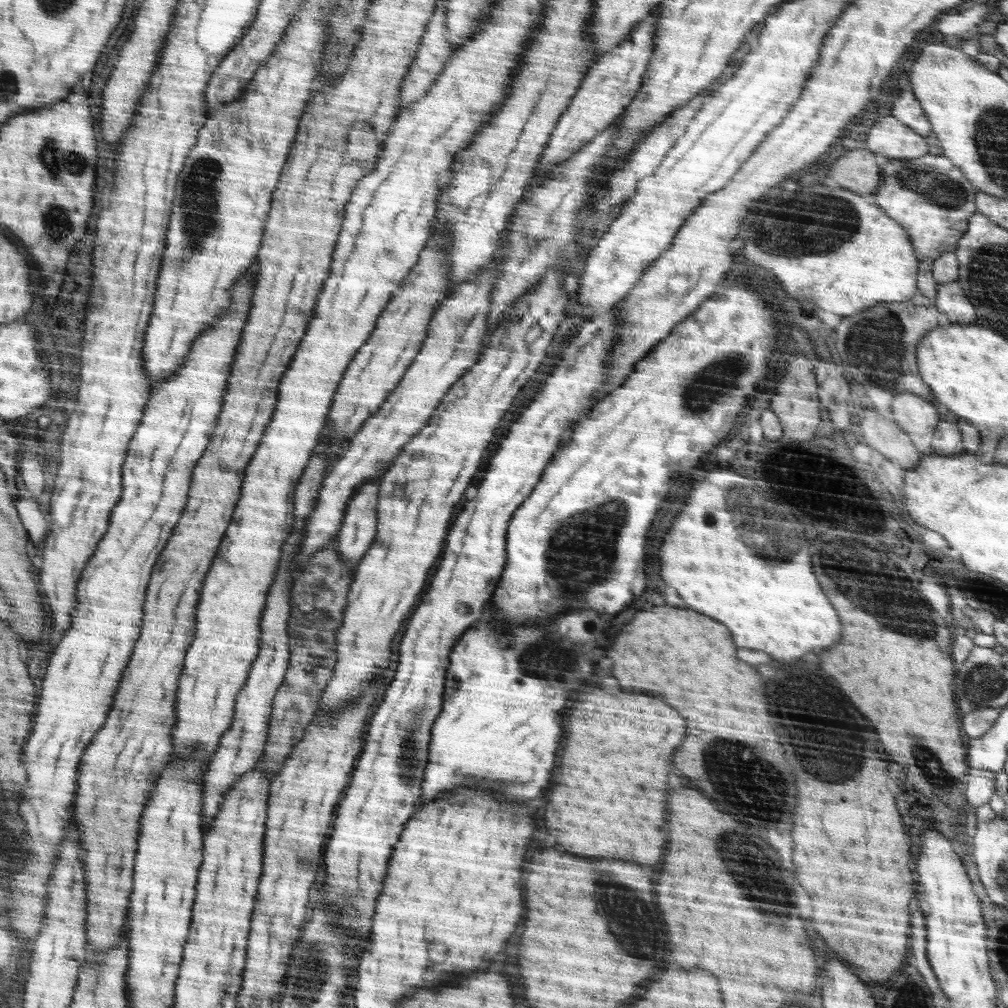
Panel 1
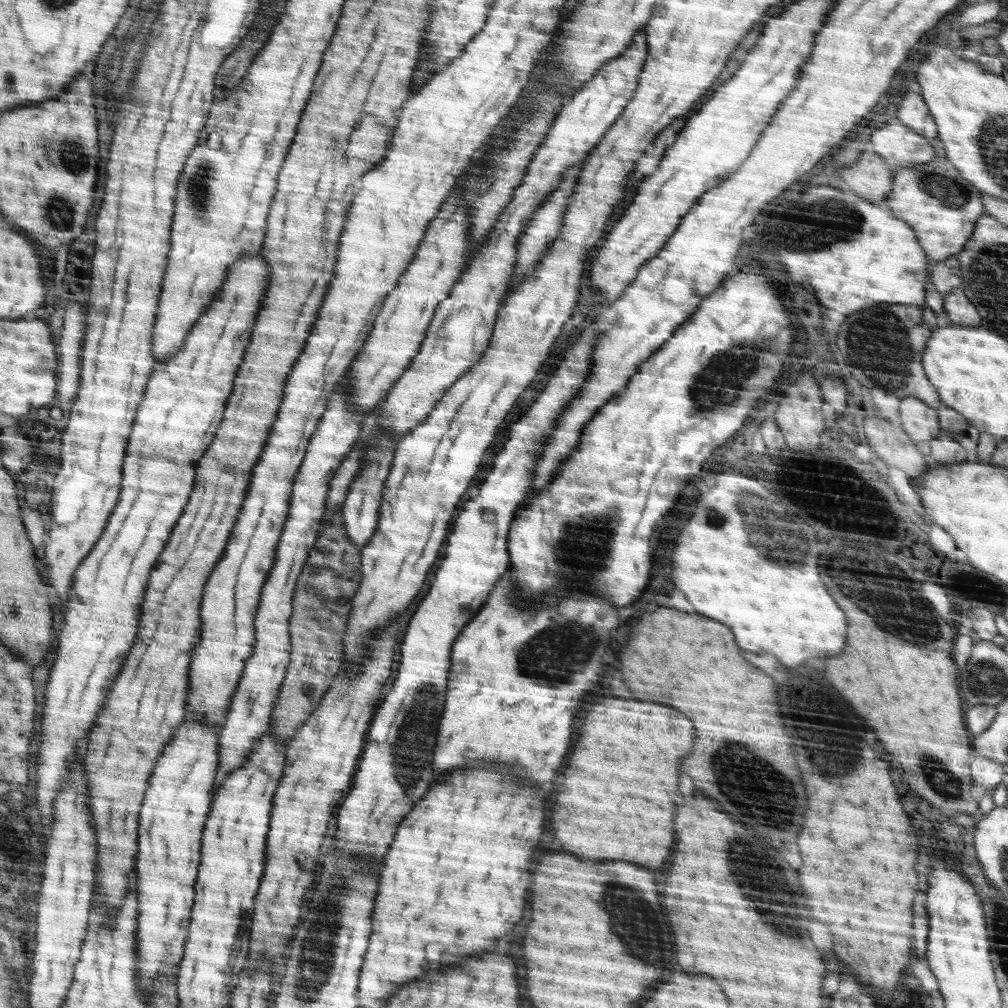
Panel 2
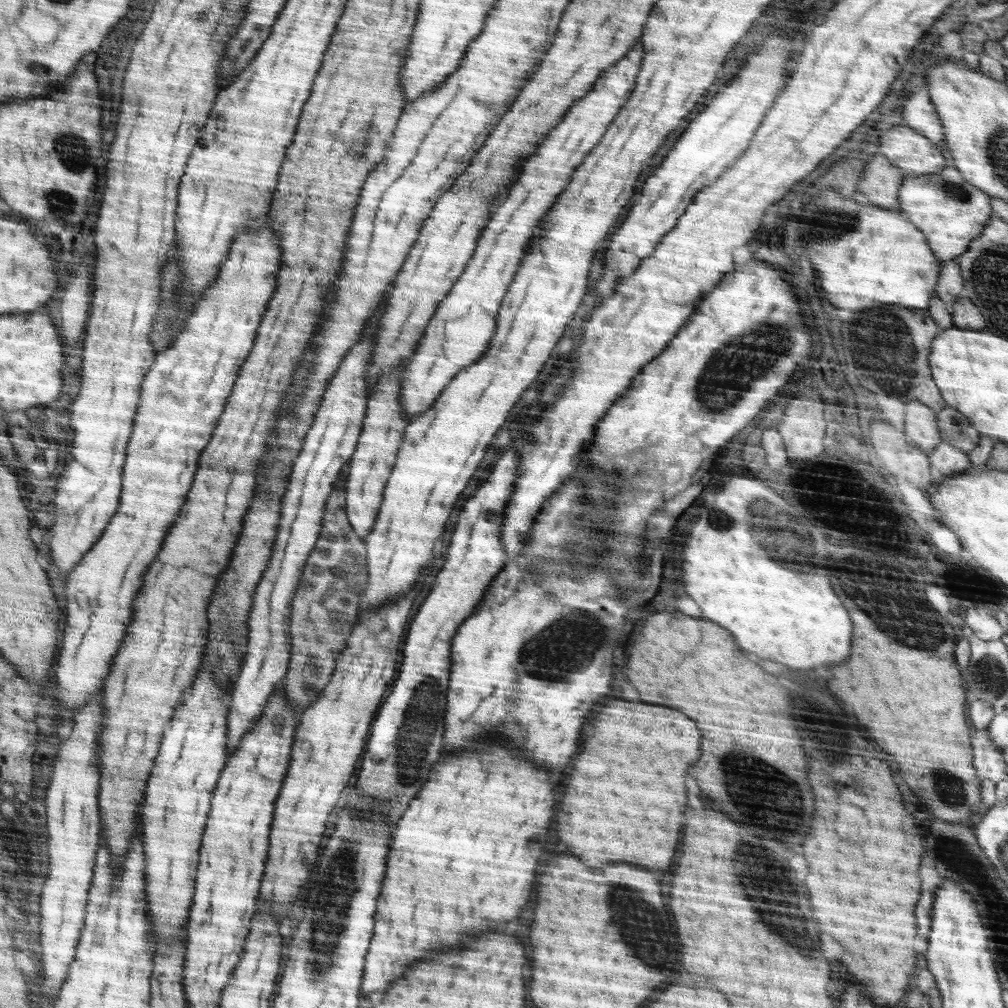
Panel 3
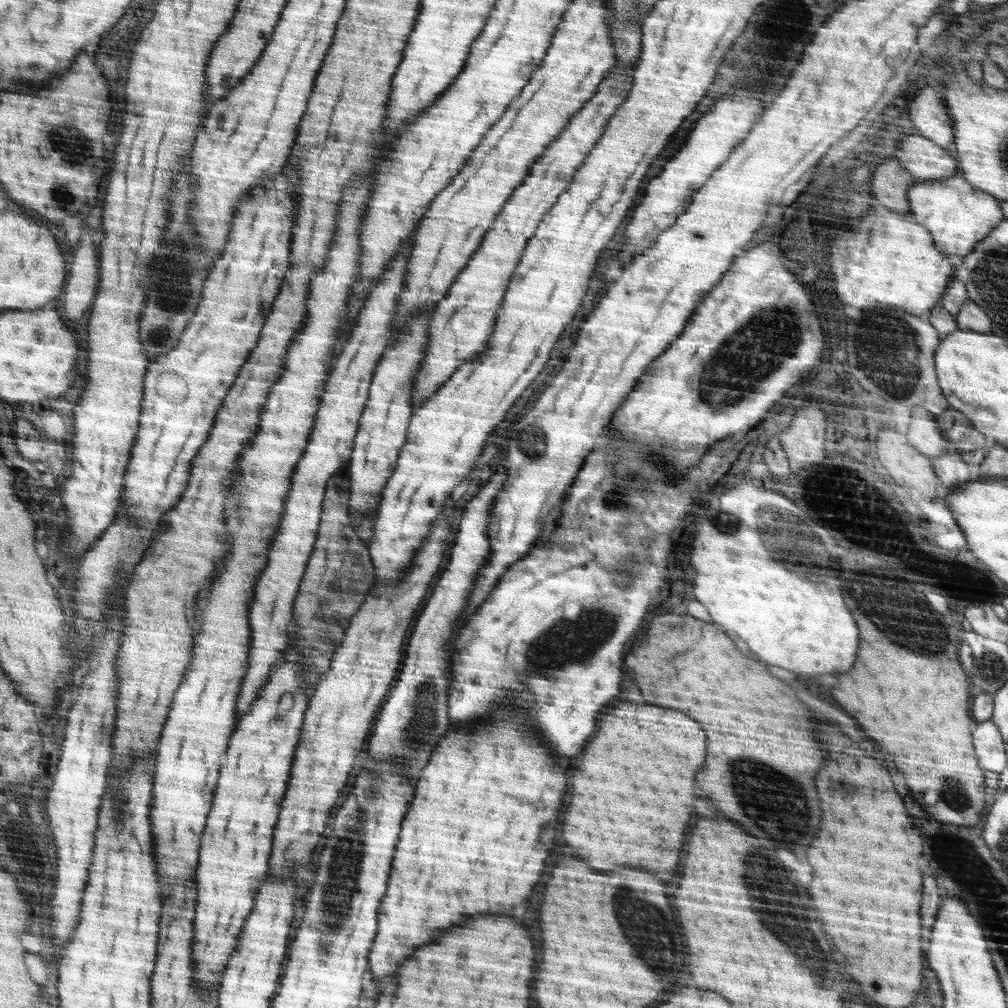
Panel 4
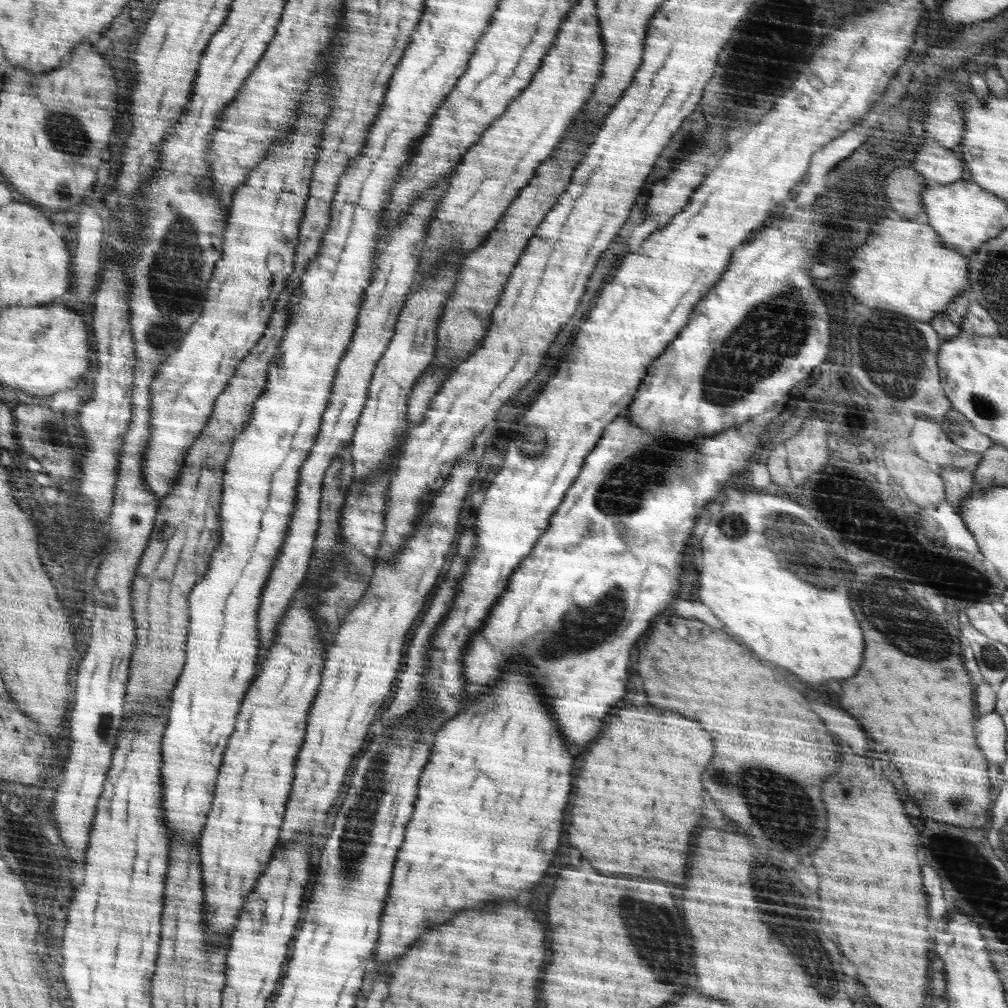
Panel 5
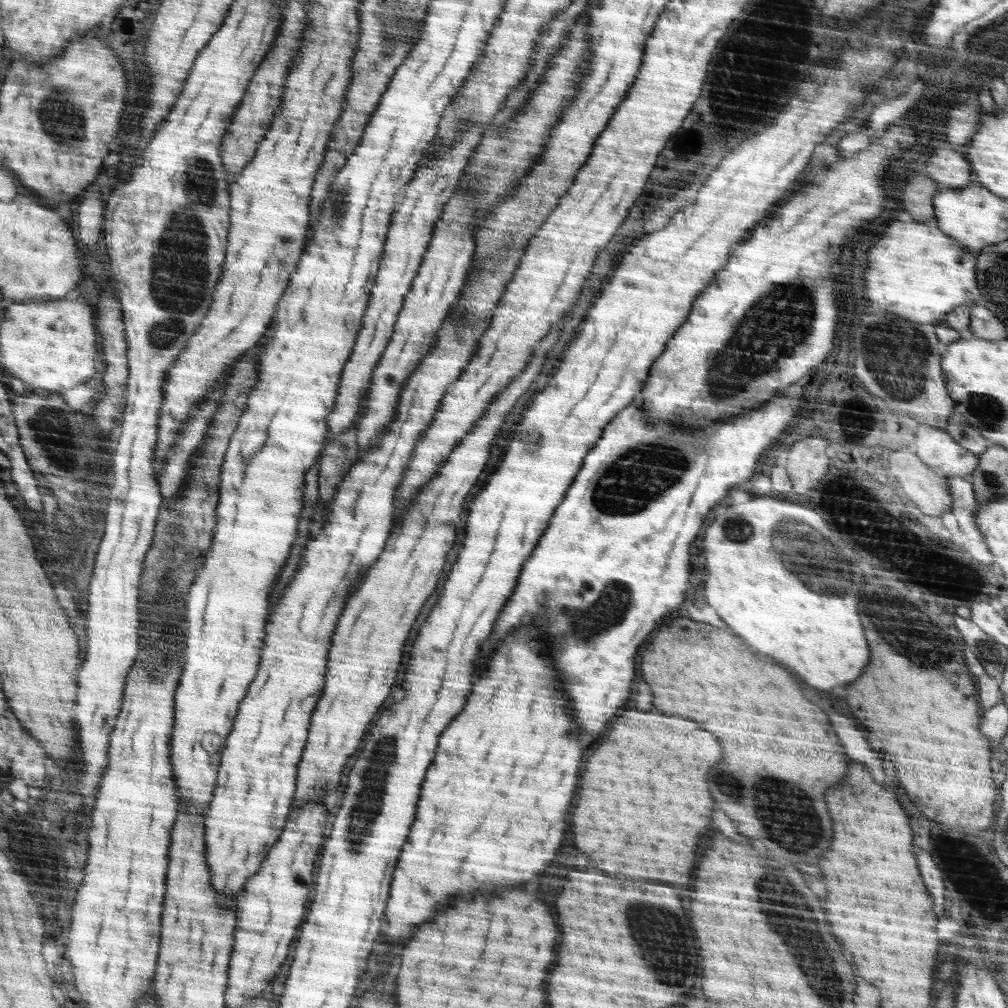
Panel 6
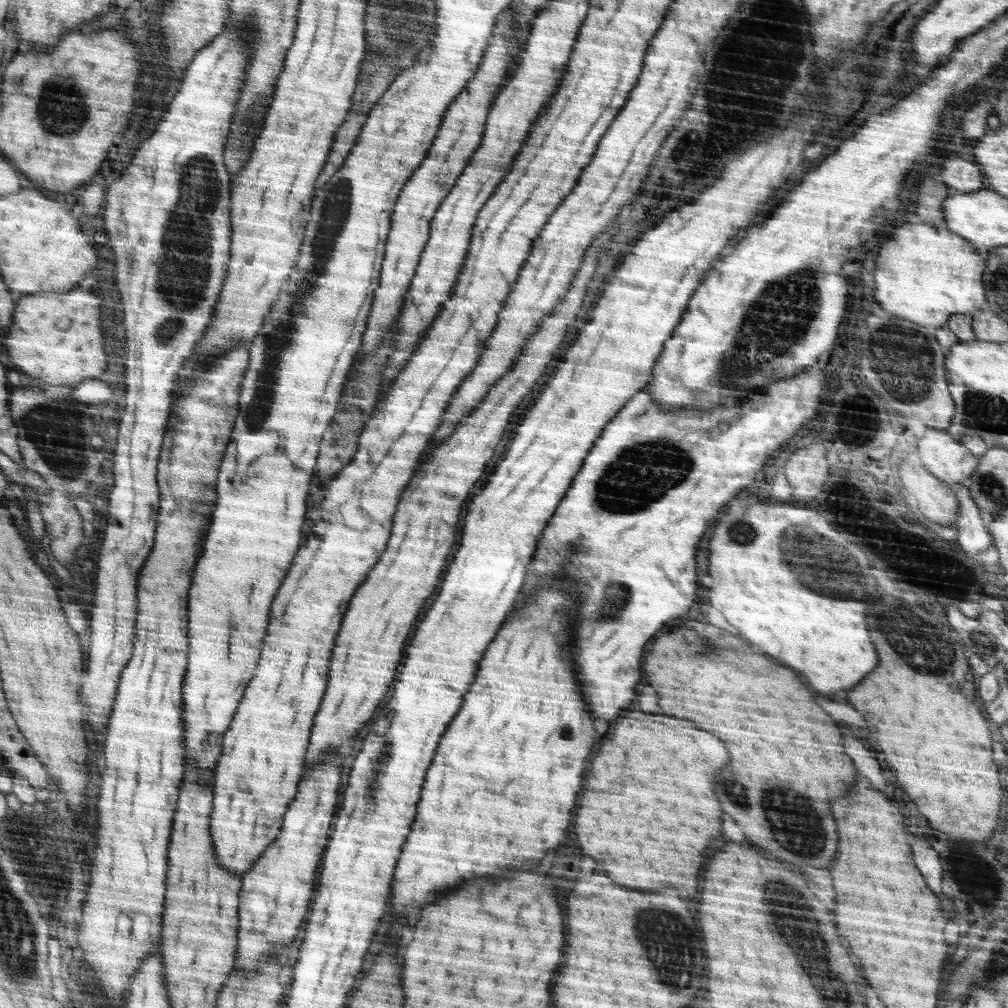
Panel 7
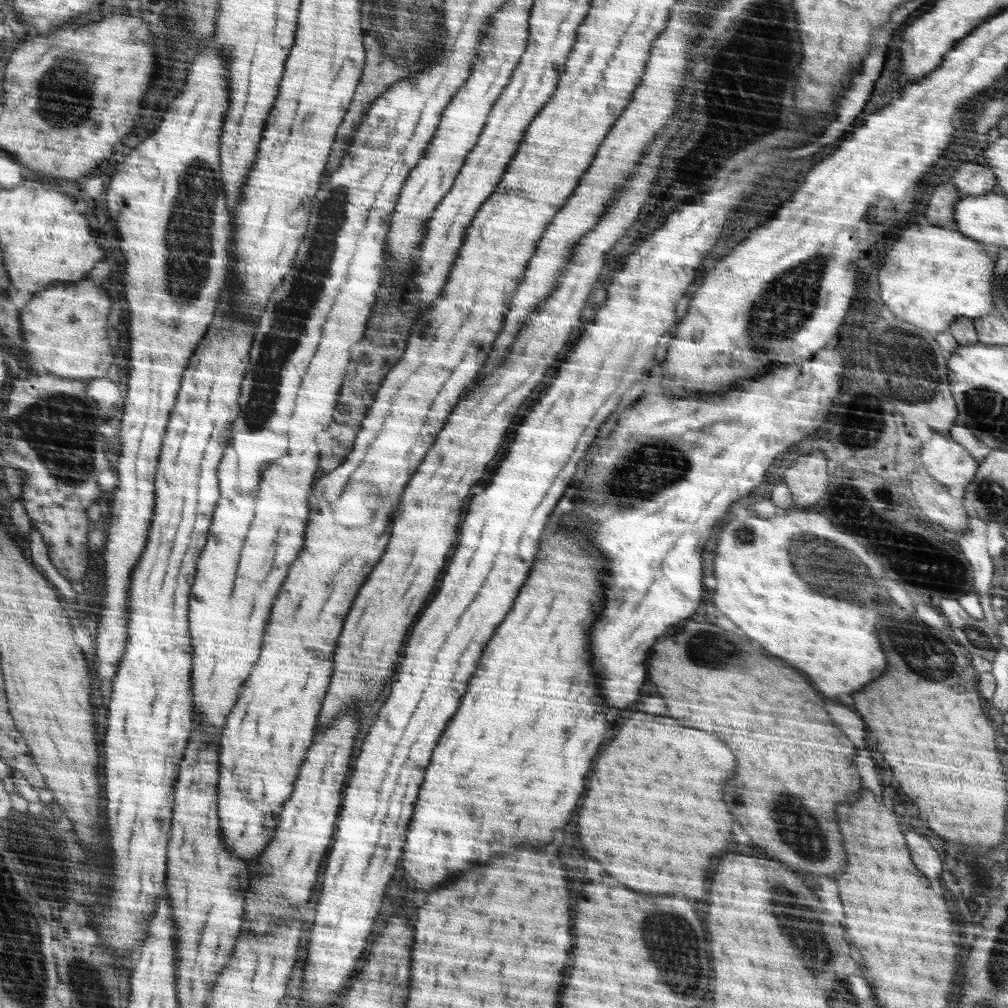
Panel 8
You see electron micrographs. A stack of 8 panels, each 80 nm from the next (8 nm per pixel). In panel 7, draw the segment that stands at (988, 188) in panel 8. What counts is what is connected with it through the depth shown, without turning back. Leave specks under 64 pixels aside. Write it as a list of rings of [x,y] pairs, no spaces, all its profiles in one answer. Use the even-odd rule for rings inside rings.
[[[949,155],[940,166],[940,180],[953,191],[974,192],[986,188],[981,168],[973,159]]]

